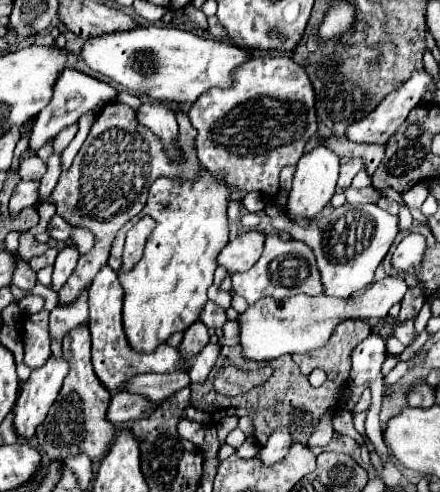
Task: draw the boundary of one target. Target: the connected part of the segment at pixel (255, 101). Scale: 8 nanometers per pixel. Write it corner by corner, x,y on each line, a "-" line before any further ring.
286,55
256,57
234,71
234,83
228,89
212,87
190,107
190,123
196,127
196,149
200,163
240,191
258,191
268,199
282,193
278,173
284,165
294,165
304,153
306,143
318,135
316,95
310,77
302,65

